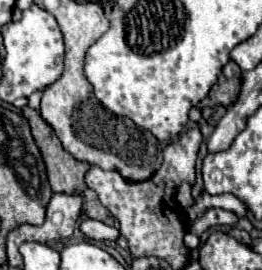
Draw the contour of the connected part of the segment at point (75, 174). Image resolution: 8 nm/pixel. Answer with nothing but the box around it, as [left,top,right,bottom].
[21,107,89,195]

